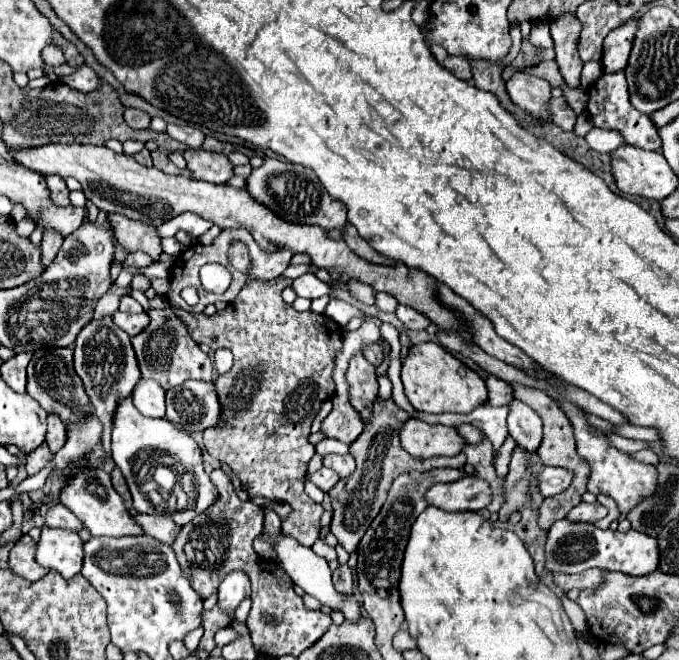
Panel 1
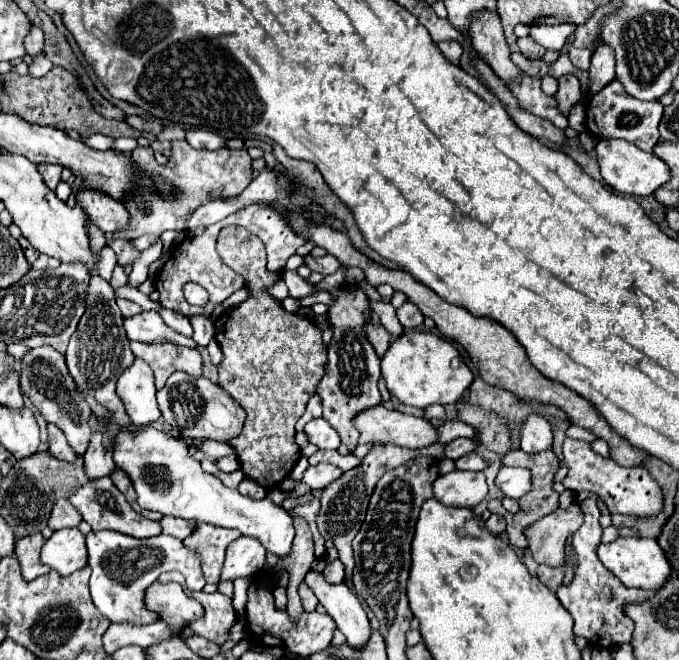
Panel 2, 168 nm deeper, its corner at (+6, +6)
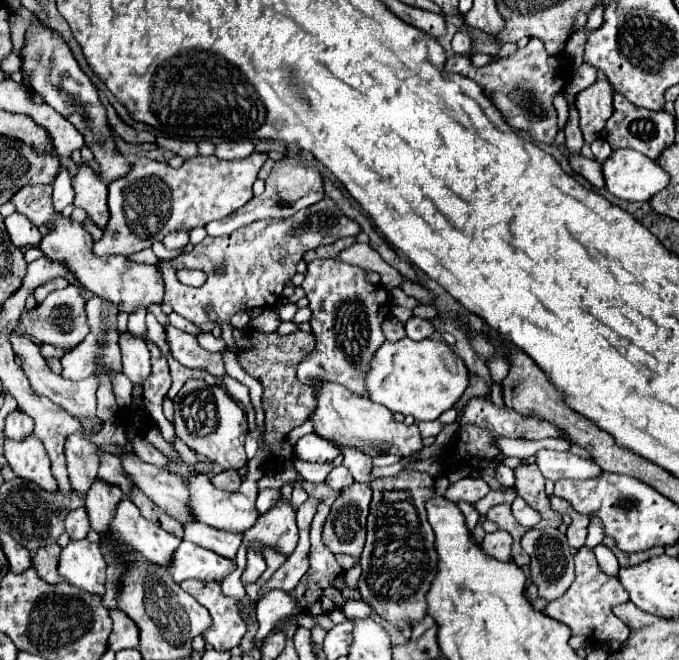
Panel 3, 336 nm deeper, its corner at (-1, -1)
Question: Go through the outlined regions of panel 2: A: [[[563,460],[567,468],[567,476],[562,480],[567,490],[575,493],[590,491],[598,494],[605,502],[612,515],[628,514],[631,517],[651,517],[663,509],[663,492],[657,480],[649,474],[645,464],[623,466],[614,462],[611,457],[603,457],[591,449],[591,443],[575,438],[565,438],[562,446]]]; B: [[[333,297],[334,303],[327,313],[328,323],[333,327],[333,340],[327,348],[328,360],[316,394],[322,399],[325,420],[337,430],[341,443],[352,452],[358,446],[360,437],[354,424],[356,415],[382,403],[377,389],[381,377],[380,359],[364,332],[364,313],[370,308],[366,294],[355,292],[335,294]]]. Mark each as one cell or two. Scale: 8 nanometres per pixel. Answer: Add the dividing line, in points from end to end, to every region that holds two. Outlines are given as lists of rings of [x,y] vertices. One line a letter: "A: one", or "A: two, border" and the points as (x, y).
A: one
B: one

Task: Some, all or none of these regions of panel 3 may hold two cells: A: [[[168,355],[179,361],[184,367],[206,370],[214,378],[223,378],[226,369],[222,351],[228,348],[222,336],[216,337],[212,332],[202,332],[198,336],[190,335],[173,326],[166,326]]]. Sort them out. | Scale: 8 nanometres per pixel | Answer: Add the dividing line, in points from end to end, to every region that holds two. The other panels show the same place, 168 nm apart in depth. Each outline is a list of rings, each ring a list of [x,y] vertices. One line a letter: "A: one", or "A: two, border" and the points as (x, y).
A: two, border (197, 336), (197, 341), (204, 348), (220, 352)

